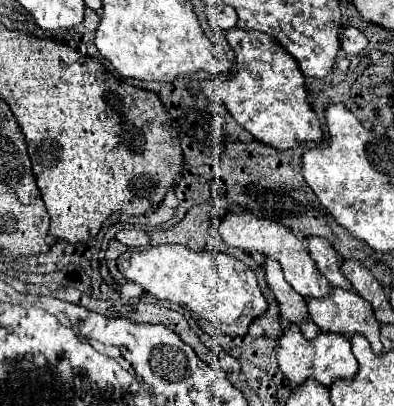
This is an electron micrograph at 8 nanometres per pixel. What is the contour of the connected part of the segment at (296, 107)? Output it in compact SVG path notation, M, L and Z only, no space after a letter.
M234 28L225 38L234 51L237 71L230 79L202 79L200 87L212 101L222 101L230 115L258 141L276 149L290 149L302 141L322 141L322 127L306 101L302 71L294 57L268 33Z

